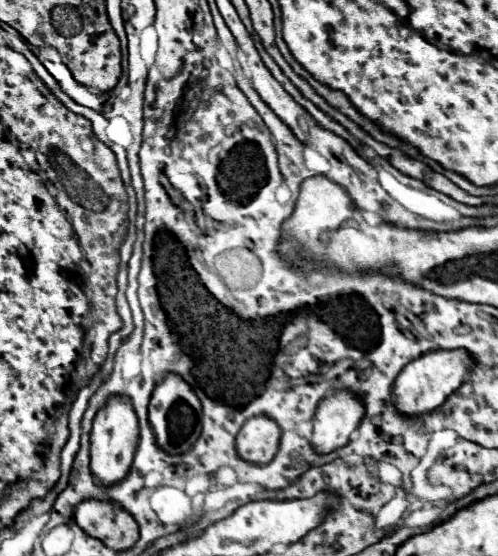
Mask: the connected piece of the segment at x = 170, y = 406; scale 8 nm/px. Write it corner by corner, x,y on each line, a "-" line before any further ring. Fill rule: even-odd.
168,372
166,378
154,388
152,400
150,400
150,424
156,432
156,440
160,448
168,450
168,454
184,454
194,446
194,442
200,436
200,416
202,416
202,404
196,396
194,388
176,372

